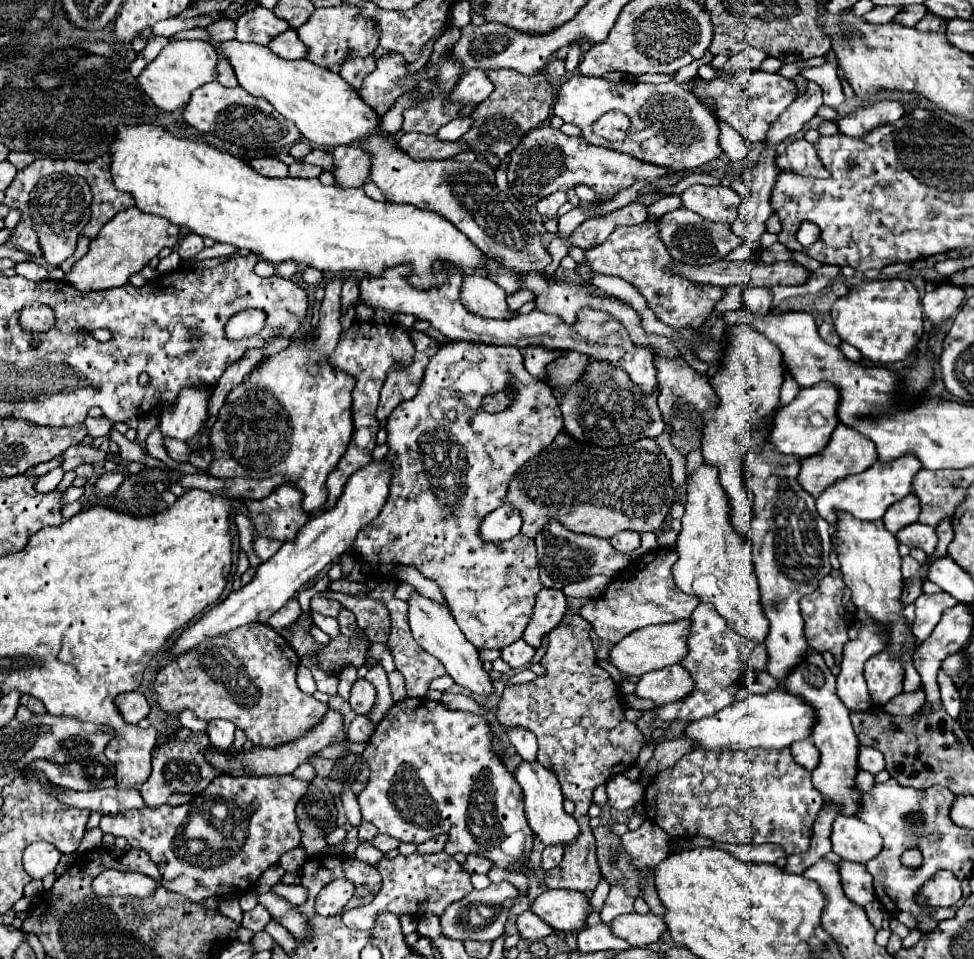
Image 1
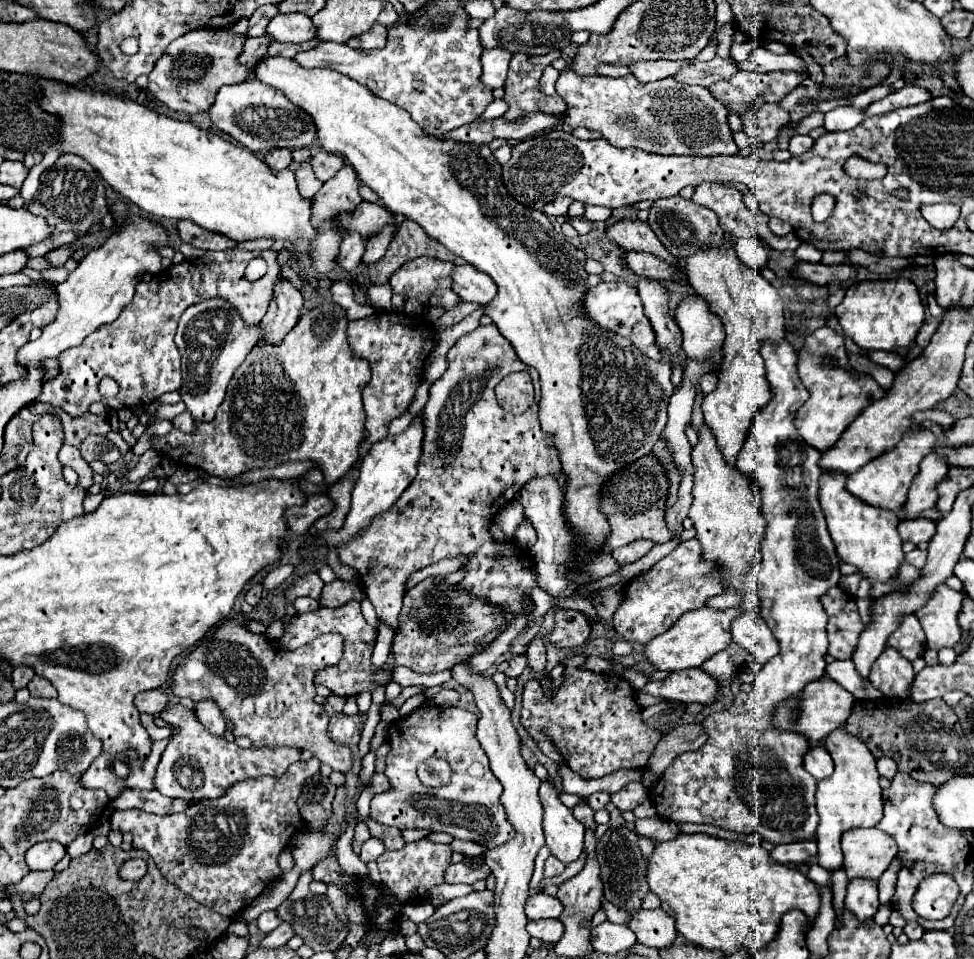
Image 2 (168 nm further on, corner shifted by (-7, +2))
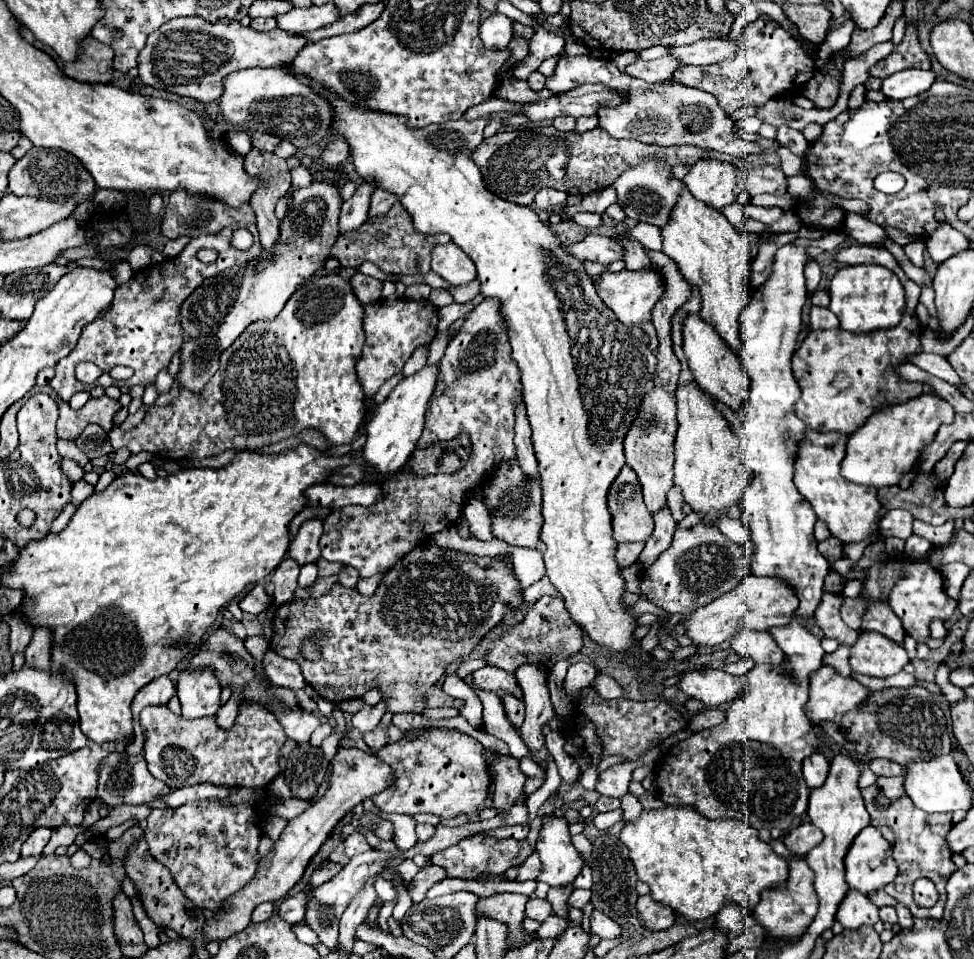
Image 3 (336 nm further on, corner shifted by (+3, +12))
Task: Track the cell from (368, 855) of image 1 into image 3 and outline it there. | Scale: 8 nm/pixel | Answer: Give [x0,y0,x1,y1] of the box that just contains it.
[344,830,370,858]

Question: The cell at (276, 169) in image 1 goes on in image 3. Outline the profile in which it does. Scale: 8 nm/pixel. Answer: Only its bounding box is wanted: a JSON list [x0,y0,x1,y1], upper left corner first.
[252,132,280,152]

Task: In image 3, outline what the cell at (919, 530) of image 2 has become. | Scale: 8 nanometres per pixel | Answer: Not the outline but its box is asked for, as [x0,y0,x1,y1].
[880,510,914,540]

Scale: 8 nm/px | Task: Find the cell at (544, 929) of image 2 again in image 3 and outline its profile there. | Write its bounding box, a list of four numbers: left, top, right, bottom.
[526,896,552,922]

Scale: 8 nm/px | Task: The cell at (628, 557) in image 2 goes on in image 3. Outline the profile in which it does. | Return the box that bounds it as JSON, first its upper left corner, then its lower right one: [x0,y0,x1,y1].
[616,542,644,566]

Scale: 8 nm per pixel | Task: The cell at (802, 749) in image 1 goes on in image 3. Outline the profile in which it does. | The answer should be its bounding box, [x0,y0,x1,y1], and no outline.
[802,752,828,788]

